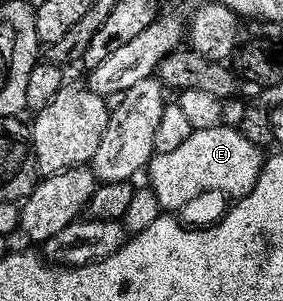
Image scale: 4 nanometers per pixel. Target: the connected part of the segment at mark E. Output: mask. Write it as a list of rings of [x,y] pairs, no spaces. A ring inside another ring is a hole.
[[[237,126],[213,127],[195,131],[188,141],[184,141],[184,145],[180,145],[180,149],[172,153],[155,154],[148,168],[148,187],[154,191],[161,210],[166,213],[178,213],[174,211],[213,191],[231,195],[231,200],[237,201],[256,189],[256,181],[260,181],[262,176],[263,162],[263,148],[252,145],[252,141],[248,141]]]

